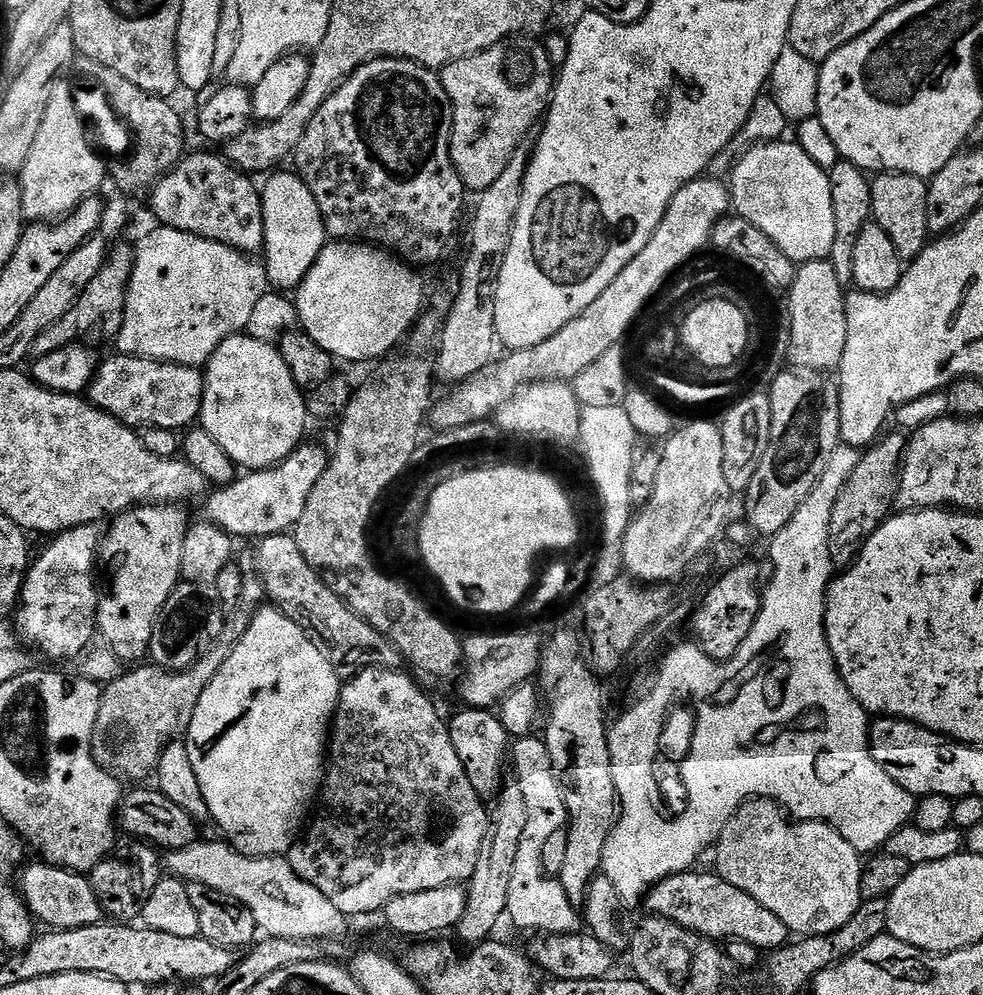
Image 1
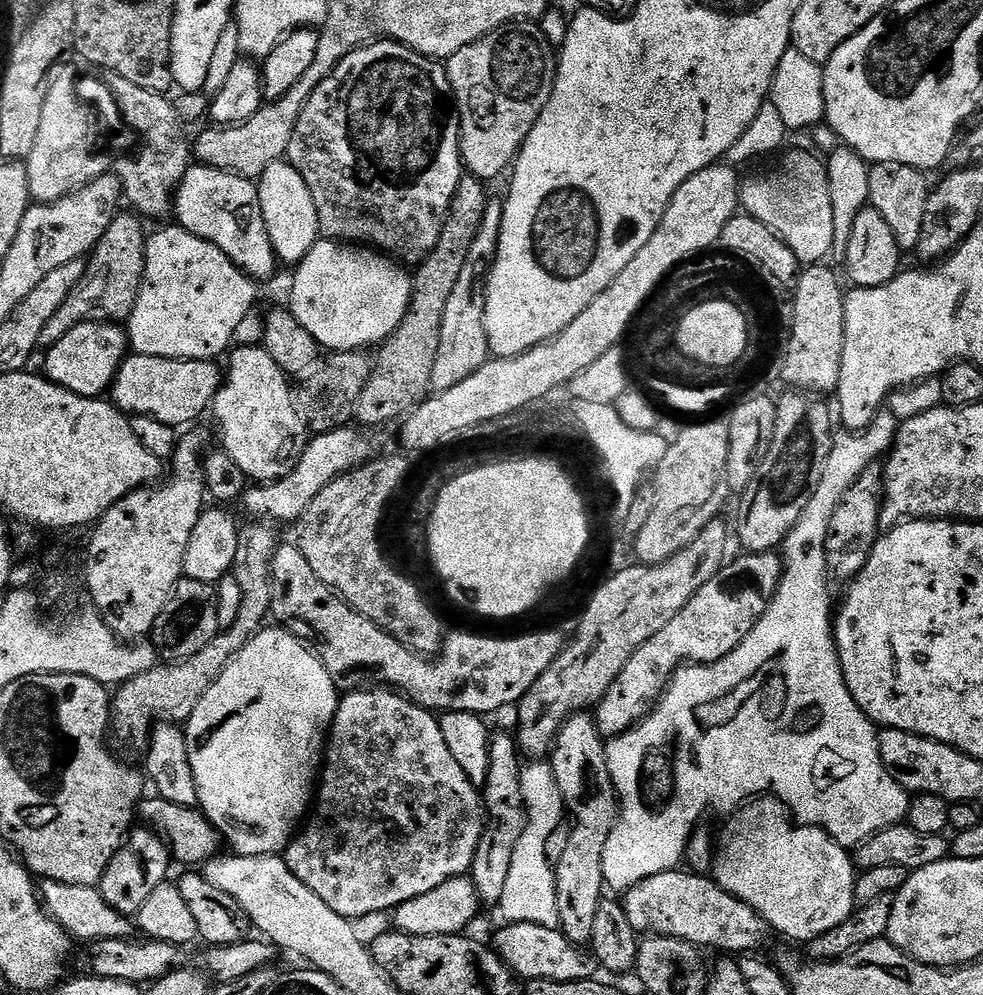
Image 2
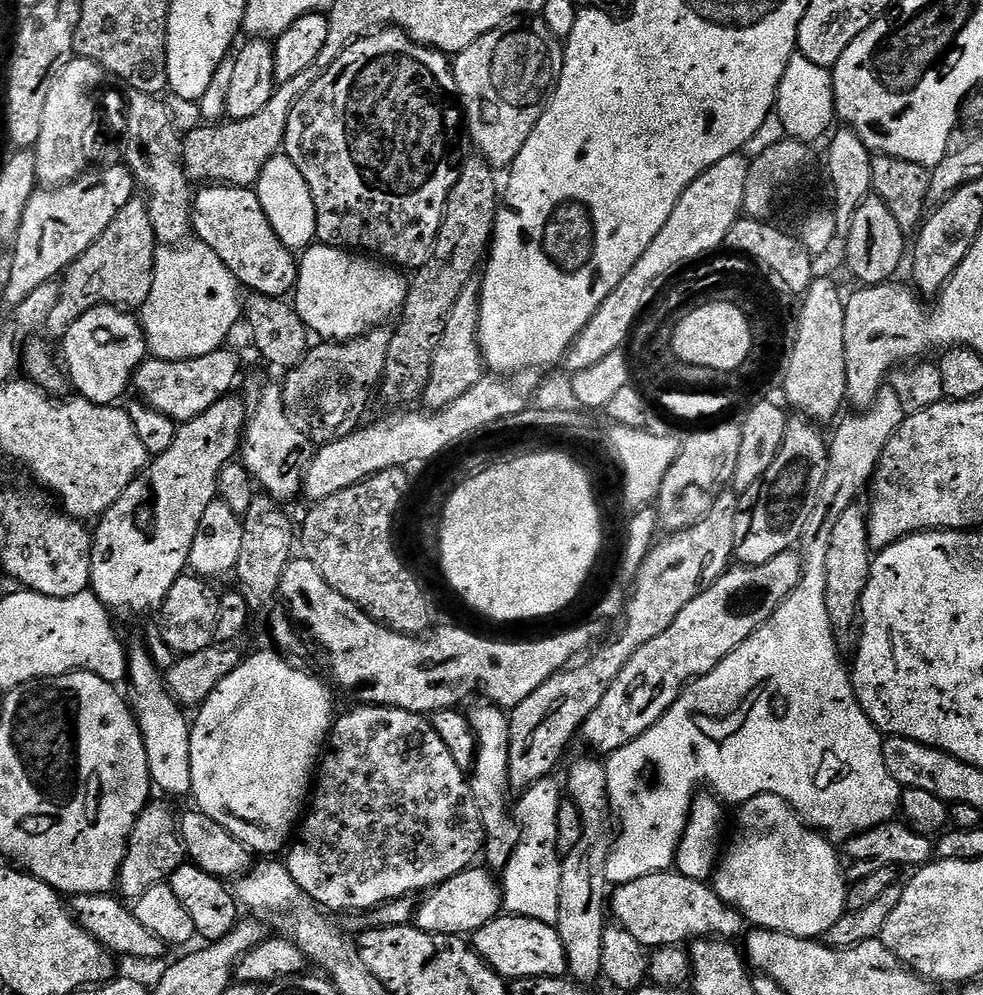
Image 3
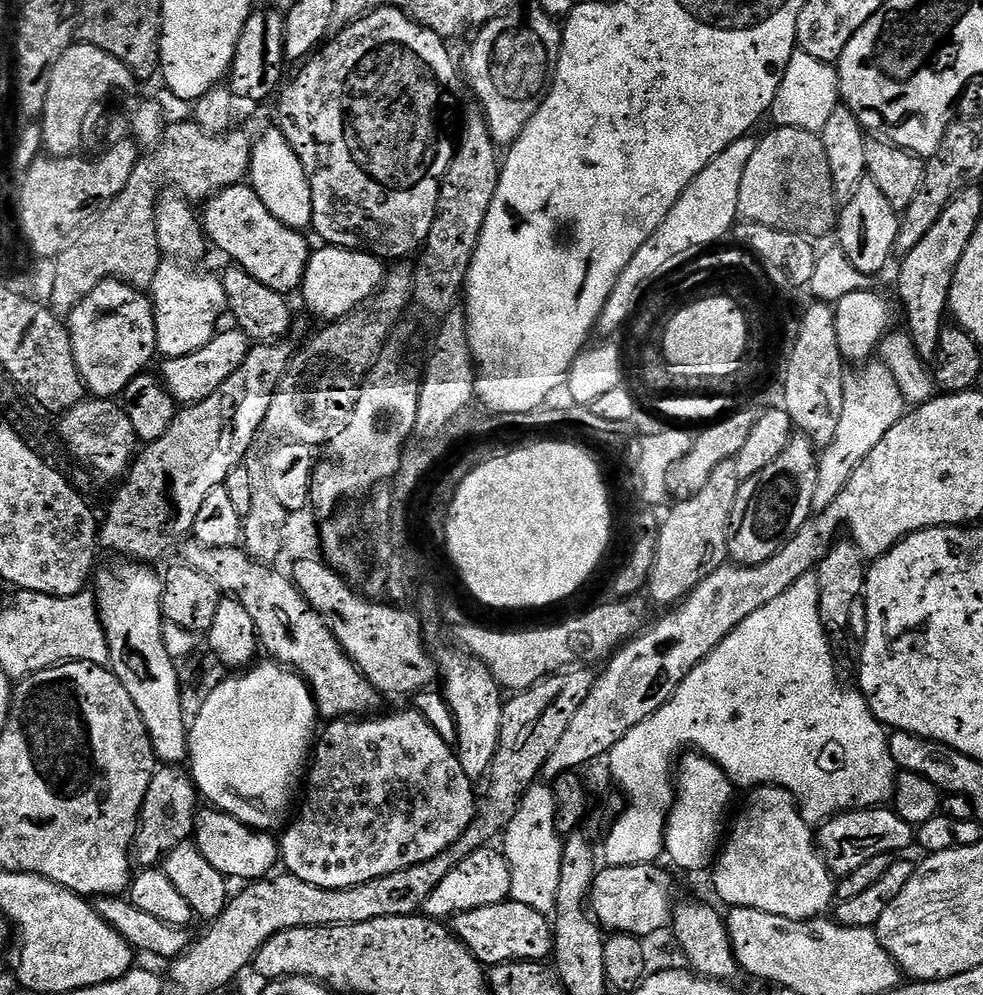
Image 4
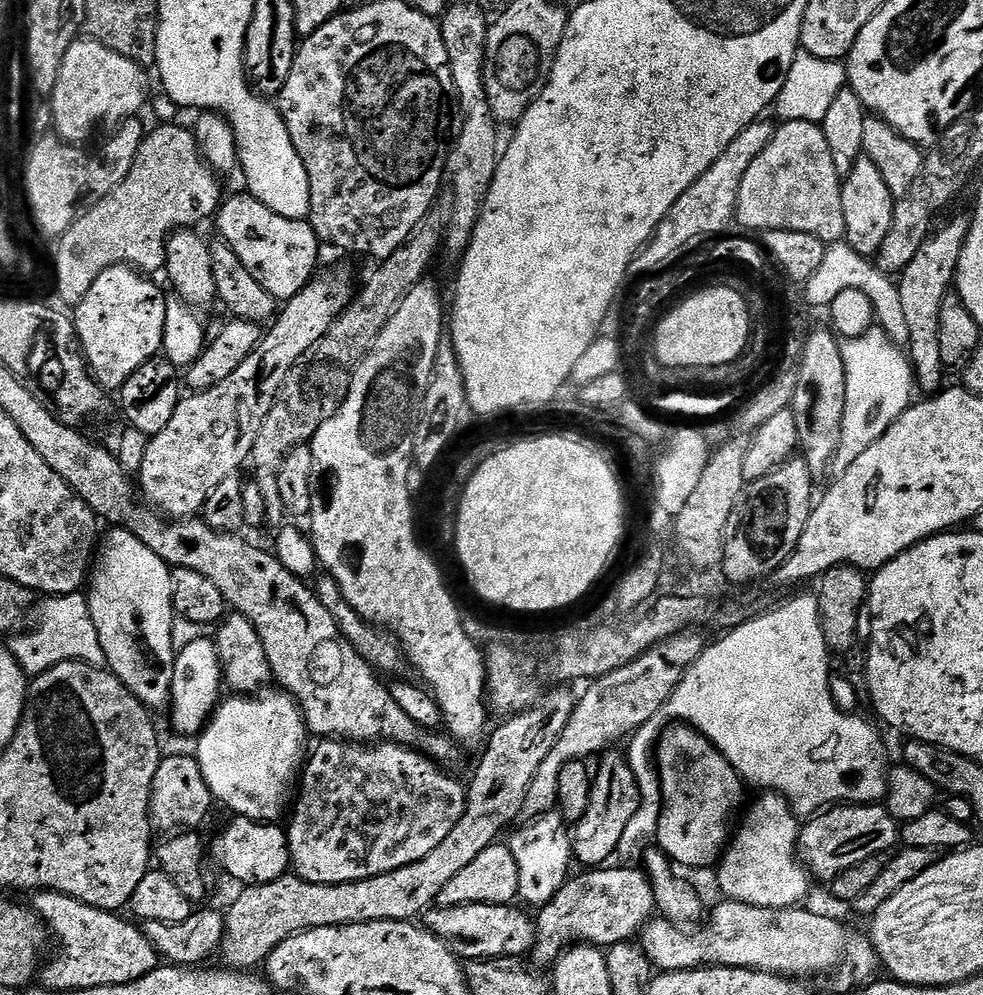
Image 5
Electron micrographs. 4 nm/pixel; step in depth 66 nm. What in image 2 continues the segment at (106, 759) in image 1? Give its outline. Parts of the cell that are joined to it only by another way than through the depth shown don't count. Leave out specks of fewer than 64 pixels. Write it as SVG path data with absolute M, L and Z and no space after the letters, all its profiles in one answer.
M258 522L248 528L243 527L238 538L238 554L234 554L231 575L242 586L242 606L238 606L238 618L234 626L223 629L216 635L210 646L198 650L194 658L179 662L161 662L154 670L138 674L132 680L115 689L112 701L111 731L124 744L132 748L147 749L152 729L158 722L183 725L194 714L194 706L202 702L206 690L218 682L222 670L243 648L265 627L272 611L272 559L278 547L275 532L269 523Z

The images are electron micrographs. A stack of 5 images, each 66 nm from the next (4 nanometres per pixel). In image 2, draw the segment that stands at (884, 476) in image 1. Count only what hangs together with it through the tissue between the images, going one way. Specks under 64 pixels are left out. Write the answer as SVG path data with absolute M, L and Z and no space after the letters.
M870 466L846 490L838 510L834 510L834 518L830 522L830 530L826 534L826 554L828 555L828 571L845 582L855 580L856 575L866 566L881 535L880 509L884 495L884 473L879 467Z

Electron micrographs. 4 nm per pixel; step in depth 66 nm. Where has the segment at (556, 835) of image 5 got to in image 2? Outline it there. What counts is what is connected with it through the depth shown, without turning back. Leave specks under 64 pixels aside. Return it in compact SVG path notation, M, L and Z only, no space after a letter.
M532 762L520 773L522 794L525 801L540 800L537 804L527 805L528 821L522 838L518 838L518 847L514 849L514 862L510 862L510 875L506 878L506 890L498 905L498 911L505 917L505 921L513 924L533 924L559 929L560 910L558 908L558 894L556 893L556 870L548 860L546 846L556 829L557 822L566 816L564 799L558 790L558 782L552 773L551 763Z

